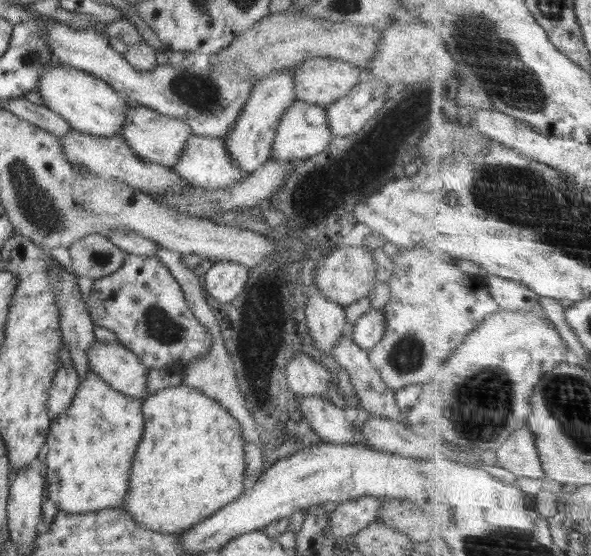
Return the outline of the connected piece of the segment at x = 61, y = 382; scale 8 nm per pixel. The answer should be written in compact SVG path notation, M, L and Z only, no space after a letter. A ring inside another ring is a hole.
M61 365L53 376L53 385L49 389L48 415L51 419L59 417L75 399L80 379L74 367Z

